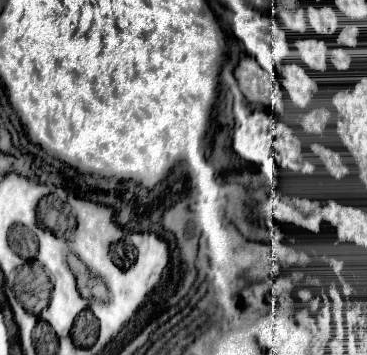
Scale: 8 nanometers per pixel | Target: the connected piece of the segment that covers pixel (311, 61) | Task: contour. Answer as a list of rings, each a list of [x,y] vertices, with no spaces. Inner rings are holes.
[[[297,36],[293,38],[293,50],[297,52],[297,62],[303,64],[309,72],[315,72],[315,74],[329,72],[327,40],[315,38],[315,36]]]

